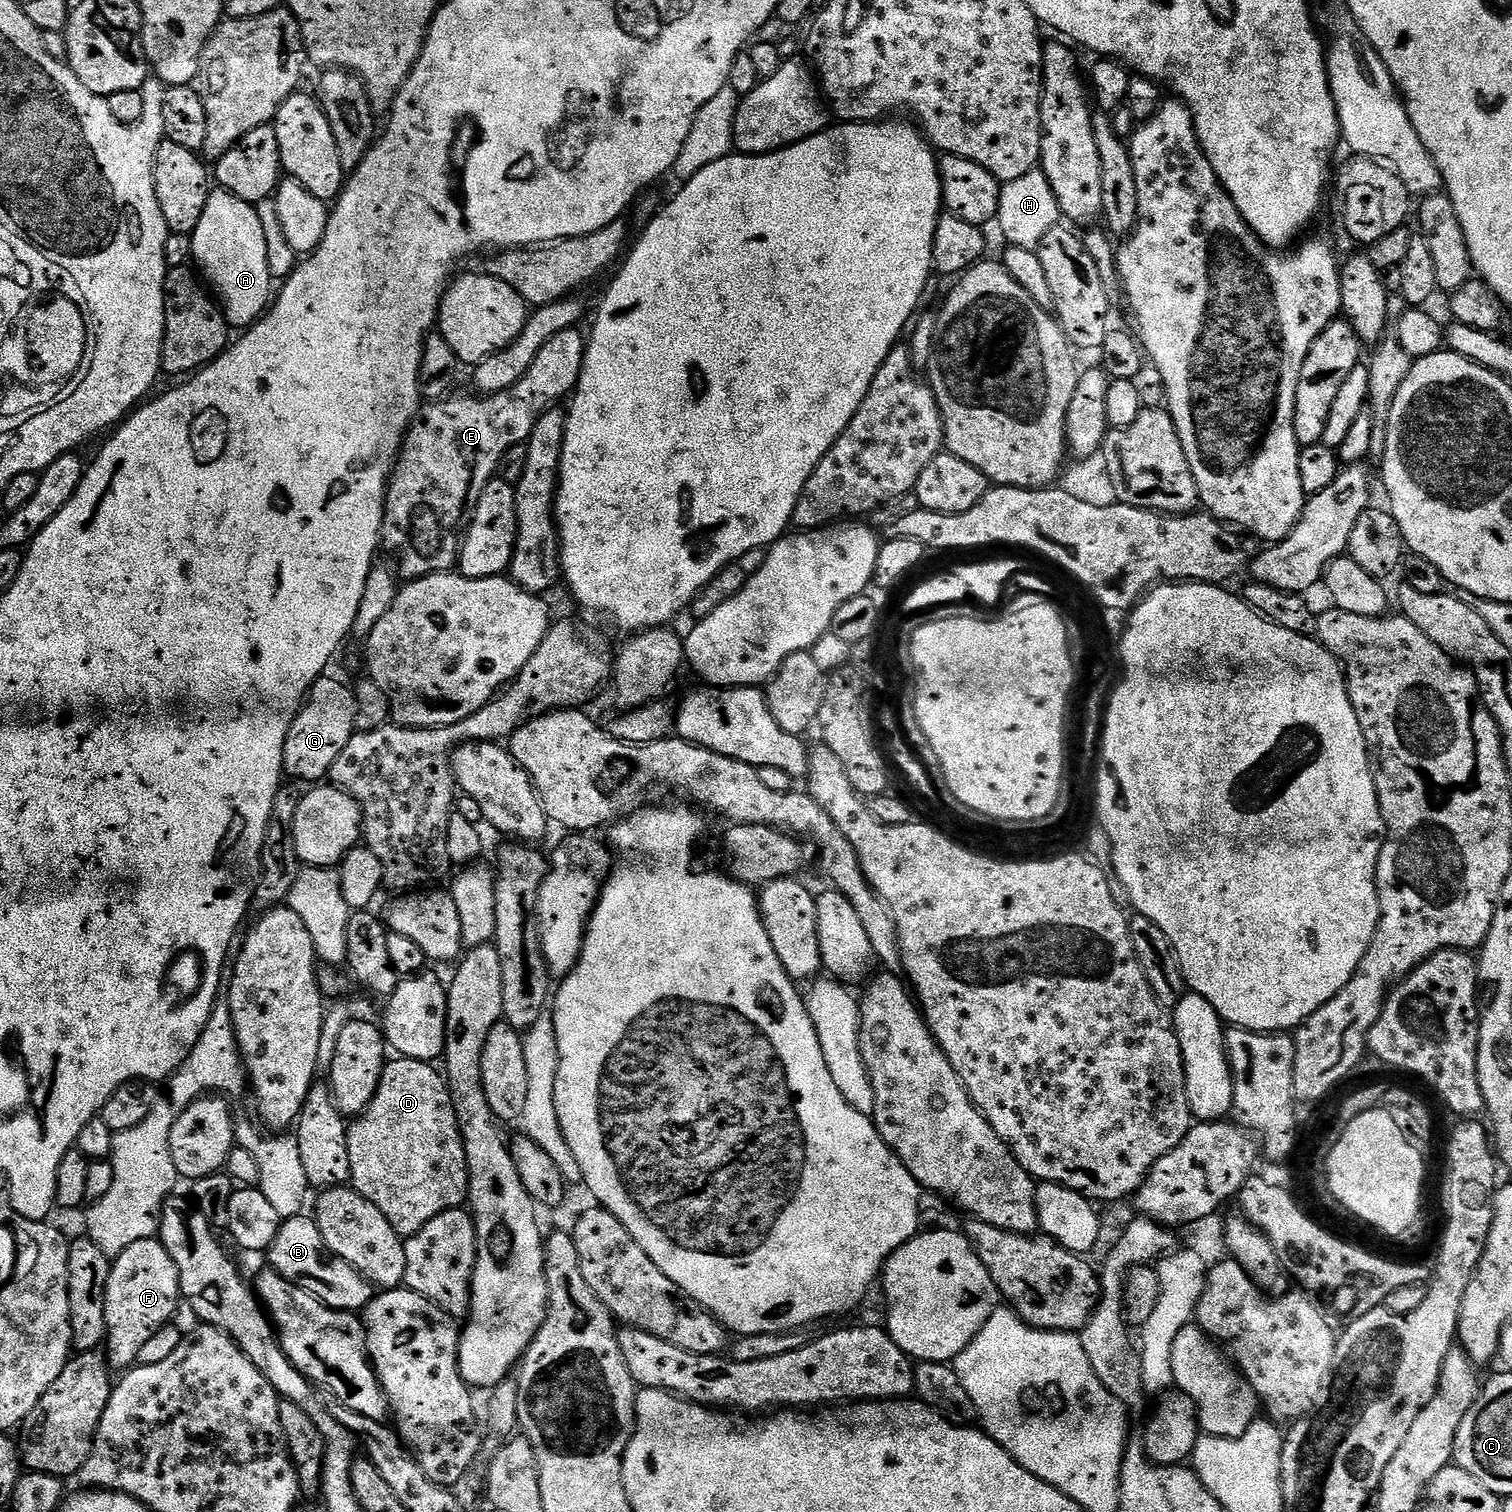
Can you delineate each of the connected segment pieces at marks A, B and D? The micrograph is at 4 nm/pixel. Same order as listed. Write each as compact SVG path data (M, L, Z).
M209 191L206 210L202 210L202 218L190 237L191 259L196 259L195 267L210 288L212 283L211 291L225 320L239 330L255 324L274 299L274 281L266 262L266 236L262 234L262 222L258 222L255 207L229 192Z
M307 1215L287 1217L281 1223L274 1242L266 1253L271 1267L282 1278L286 1278L297 1288L314 1294L326 1306L336 1308L340 1312L359 1313L367 1308L374 1295L374 1286L350 1262L338 1258L326 1246L322 1234L318 1230L315 1219Z
M392 1059L385 1063L380 1085L366 1110L348 1124L350 1184L362 1198L374 1202L374 1206L386 1214L397 1234L407 1238L422 1230L422 1226L438 1214L461 1207L467 1201L468 1167L454 1102L450 1102L448 1081L443 1071L427 1060Z

